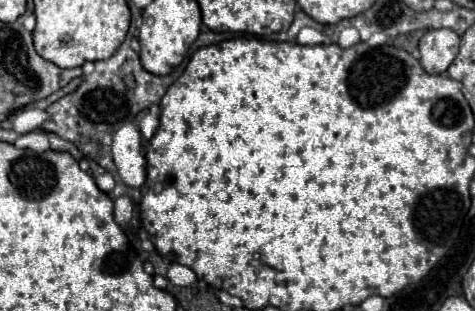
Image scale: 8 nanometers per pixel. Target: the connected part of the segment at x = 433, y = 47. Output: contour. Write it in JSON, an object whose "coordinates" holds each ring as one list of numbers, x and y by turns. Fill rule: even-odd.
{"coordinates":[[437,28,419,40,421,66,429,74,445,74,459,52,459,36,451,28]]}

